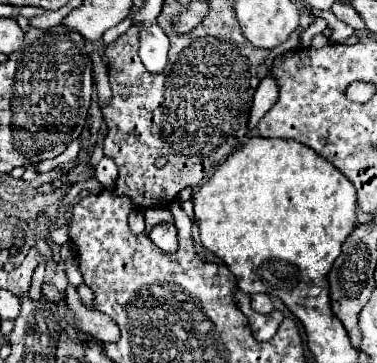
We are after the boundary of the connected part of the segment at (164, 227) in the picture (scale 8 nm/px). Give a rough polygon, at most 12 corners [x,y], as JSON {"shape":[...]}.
{"shape":[[159,224],[149,238],[163,250],[177,250],[177,228]]}

